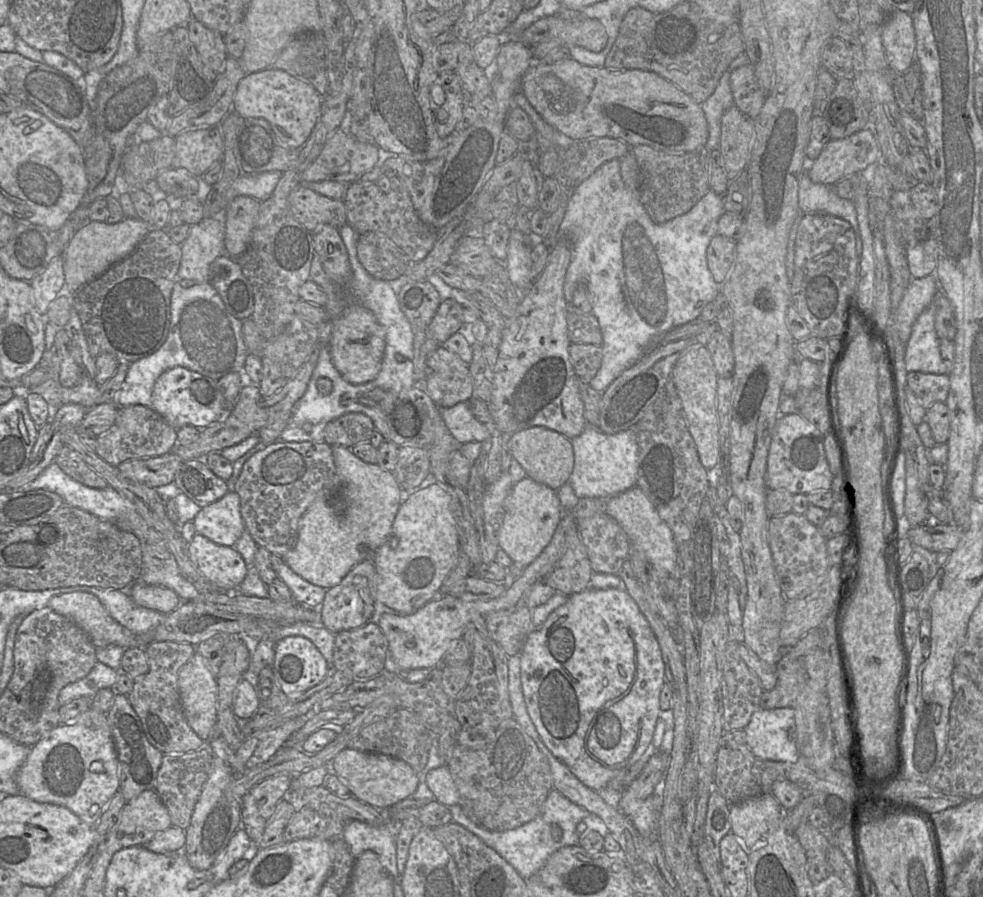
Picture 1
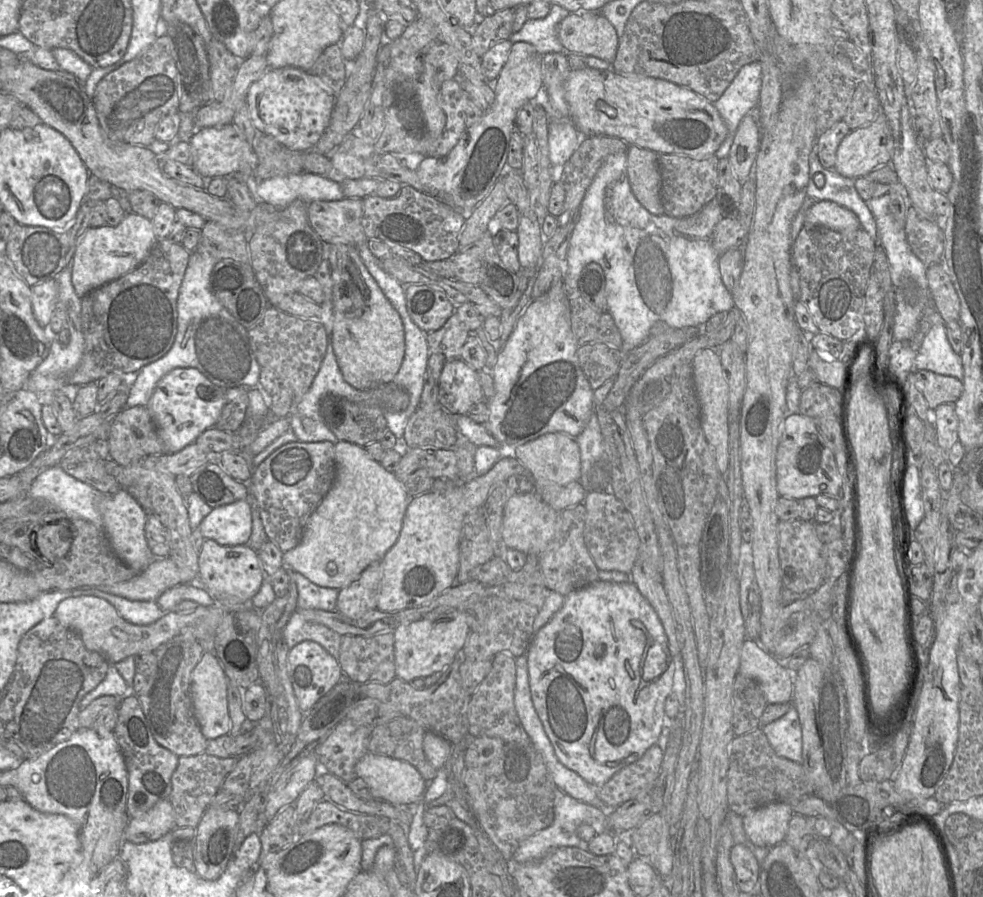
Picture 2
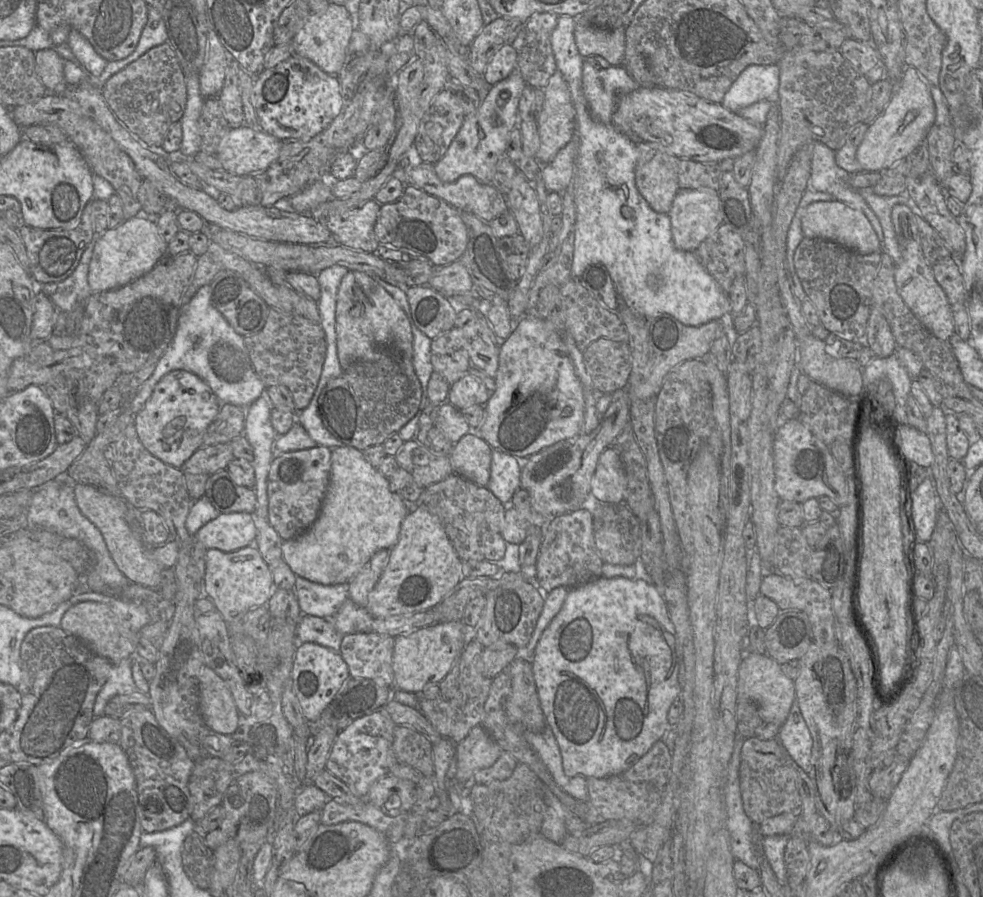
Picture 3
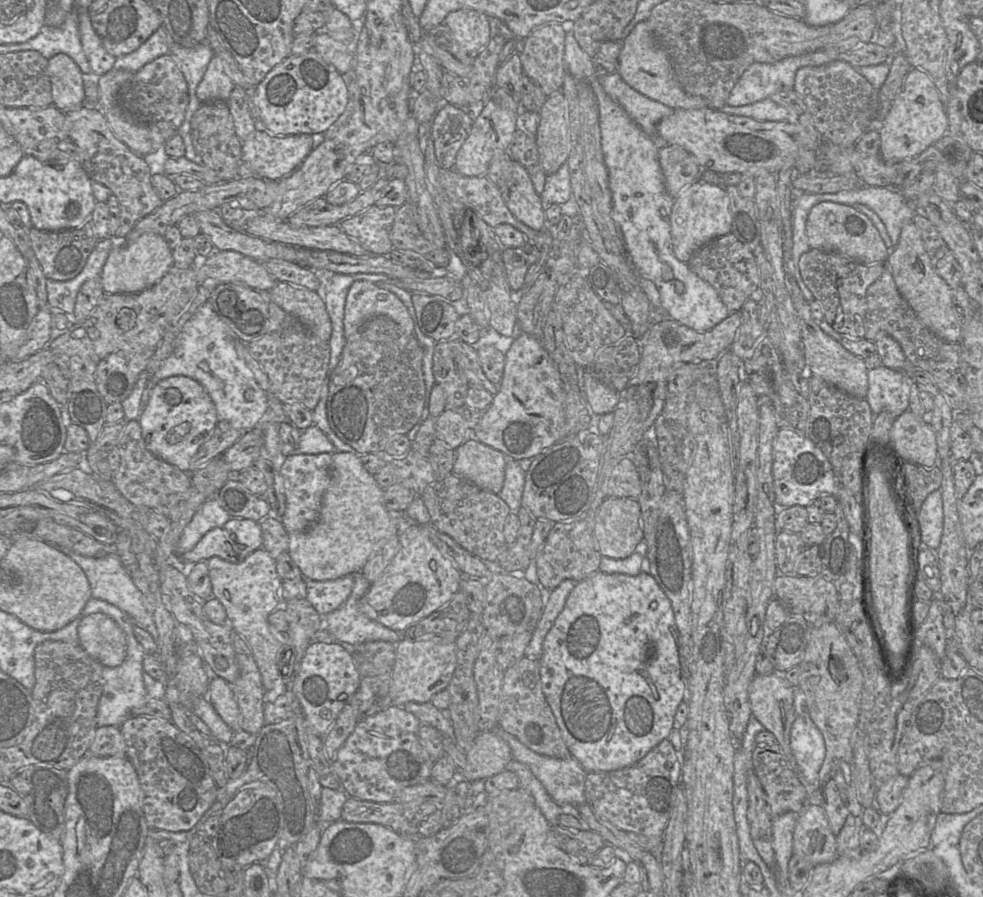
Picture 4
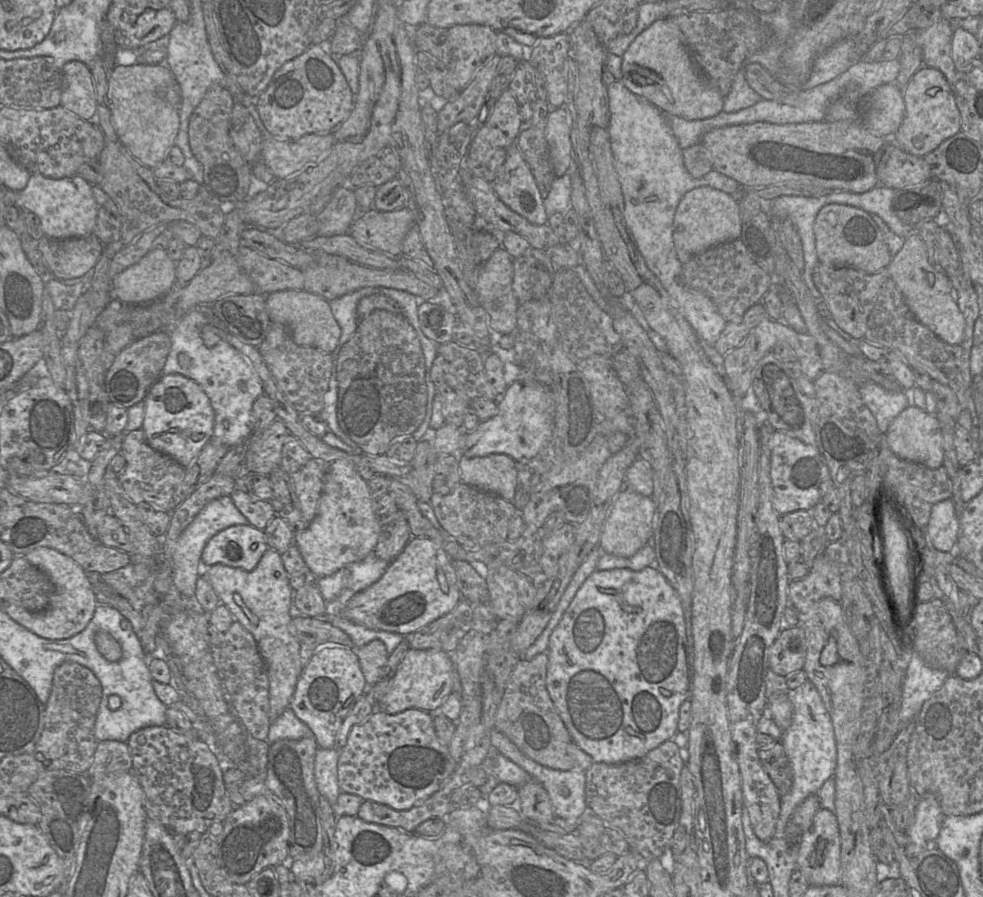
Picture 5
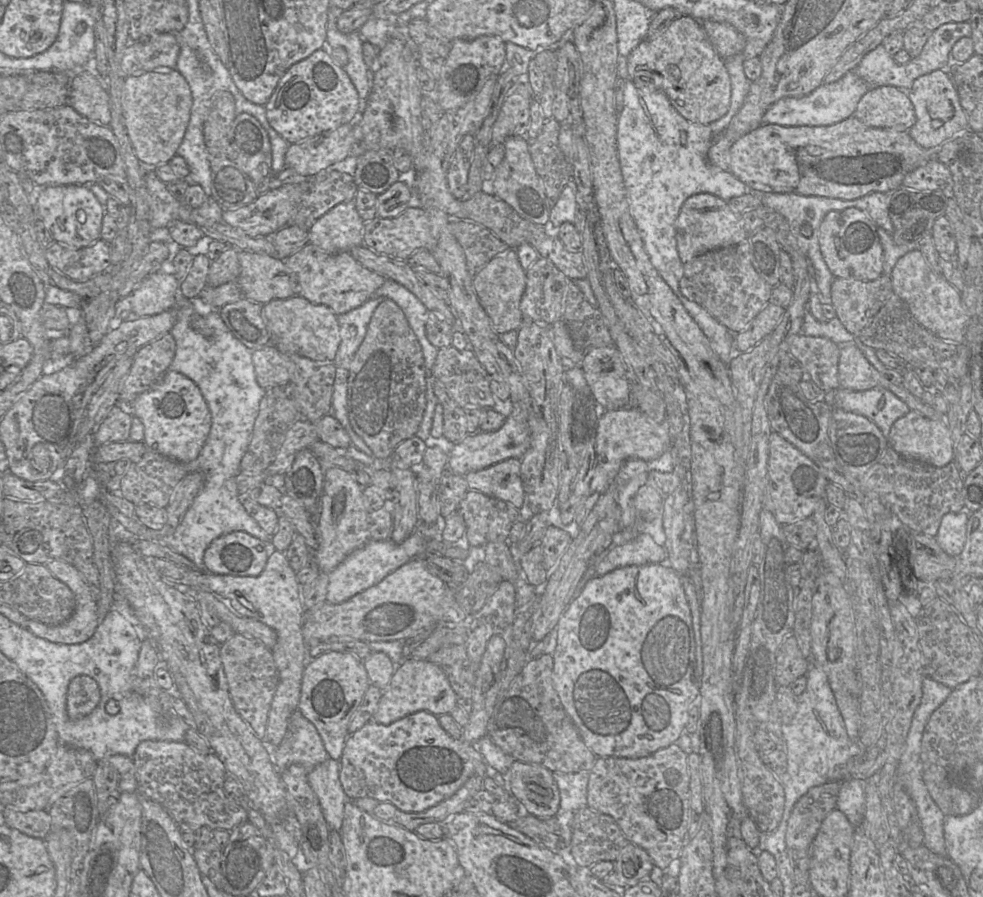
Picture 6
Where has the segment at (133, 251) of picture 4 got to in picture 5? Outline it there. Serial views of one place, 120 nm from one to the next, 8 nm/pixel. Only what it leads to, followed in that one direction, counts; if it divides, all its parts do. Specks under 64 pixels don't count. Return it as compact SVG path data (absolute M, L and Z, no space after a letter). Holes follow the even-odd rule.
M164 249L148 252L111 281L112 298L131 304L155 301L176 284L176 262Z

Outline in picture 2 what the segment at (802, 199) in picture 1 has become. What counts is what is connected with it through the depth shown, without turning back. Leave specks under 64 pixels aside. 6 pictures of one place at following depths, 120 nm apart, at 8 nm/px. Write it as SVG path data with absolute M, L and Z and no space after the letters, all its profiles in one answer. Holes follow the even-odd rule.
M815 143L809 155L809 180L806 187L806 196L813 199L815 202L824 200L831 201L854 212L859 219L861 227L877 245L878 236L875 219L866 205L866 202L859 196L854 185L854 180L853 178L844 177L834 170L827 170L824 168L819 162Z

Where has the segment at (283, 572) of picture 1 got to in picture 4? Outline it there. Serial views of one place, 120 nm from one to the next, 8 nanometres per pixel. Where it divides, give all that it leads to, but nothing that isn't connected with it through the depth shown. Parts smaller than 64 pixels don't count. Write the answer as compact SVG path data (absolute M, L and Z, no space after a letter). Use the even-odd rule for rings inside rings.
M348 574L334 580L313 581L305 579L306 599L322 616L333 612L343 605L351 594L354 574Z

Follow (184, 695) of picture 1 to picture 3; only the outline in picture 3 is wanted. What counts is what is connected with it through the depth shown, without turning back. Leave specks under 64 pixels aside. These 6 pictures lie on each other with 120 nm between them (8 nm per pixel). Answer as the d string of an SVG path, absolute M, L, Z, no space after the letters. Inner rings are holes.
M203 665L199 674L200 712L205 725L211 730L231 736L240 724L240 714L229 687L208 666Z

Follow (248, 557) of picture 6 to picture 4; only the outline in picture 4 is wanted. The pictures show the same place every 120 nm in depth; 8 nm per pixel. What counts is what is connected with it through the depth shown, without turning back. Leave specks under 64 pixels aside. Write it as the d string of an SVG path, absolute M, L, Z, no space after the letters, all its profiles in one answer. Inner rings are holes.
M231 518L224 525L207 532L192 550L182 554L179 559L184 565L207 562L212 557L238 564L260 548L260 523L250 519Z

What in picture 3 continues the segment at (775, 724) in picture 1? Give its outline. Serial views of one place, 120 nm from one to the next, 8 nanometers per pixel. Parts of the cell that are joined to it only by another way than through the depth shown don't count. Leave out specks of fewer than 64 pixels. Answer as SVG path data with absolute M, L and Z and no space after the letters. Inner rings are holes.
M796 698L792 703L786 721L780 727L777 740L796 764L808 773L810 770L813 739Z

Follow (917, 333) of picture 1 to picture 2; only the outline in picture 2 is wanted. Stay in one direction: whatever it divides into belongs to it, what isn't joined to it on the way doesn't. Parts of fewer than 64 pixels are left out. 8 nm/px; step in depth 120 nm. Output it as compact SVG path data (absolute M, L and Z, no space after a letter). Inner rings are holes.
M940 316L917 343L914 369L963 379L961 355L953 351L947 339L946 325Z

